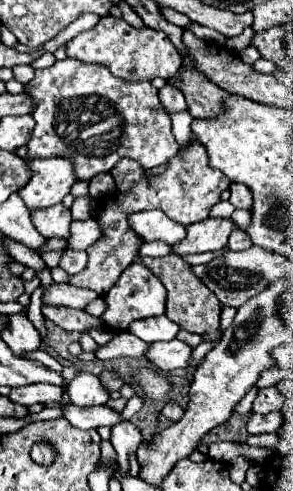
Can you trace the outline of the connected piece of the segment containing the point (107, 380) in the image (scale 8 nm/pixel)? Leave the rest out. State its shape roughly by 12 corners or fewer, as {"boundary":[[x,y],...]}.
{"boundary":[[111,371],[99,375],[109,393],[119,391],[123,381]]}

